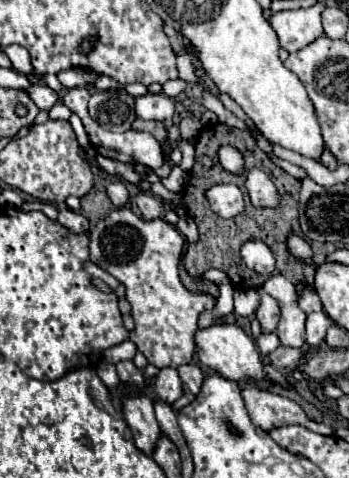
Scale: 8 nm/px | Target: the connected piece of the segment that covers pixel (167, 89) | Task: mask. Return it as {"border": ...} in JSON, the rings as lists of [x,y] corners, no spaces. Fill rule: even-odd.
{"border":[[[170,79],[170,81],[166,81],[164,83],[164,95],[168,95],[168,97],[176,97],[176,95],[180,95],[182,91],[186,89],[186,81],[182,81],[182,79]]]}

